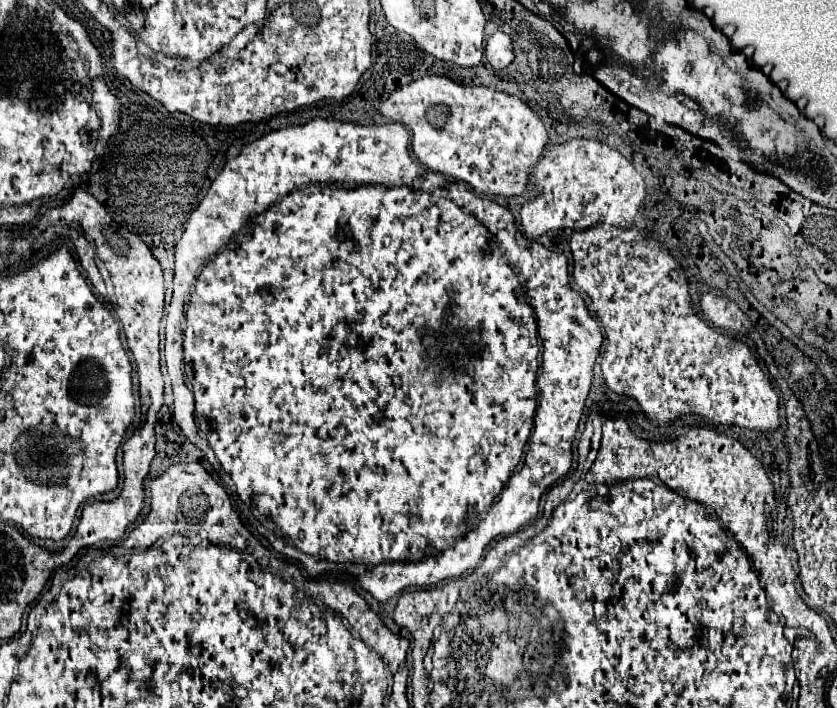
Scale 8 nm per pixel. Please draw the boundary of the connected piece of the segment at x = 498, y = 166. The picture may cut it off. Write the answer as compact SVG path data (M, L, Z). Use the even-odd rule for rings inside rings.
M432 75L430 79L418 79L400 87L380 105L380 113L396 123L410 127L412 151L420 155L420 163L436 173L466 181L476 193L484 195L522 195L530 185L532 167L548 143L546 125L522 99L488 87L460 85L444 75ZM432 109L436 111L436 123L430 121Z

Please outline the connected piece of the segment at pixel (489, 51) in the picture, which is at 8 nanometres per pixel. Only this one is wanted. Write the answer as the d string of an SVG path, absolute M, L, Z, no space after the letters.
M494 33L488 37L486 47L484 47L484 55L488 59L488 63L494 69L504 69L514 61L514 53L512 53L512 41L506 33Z

